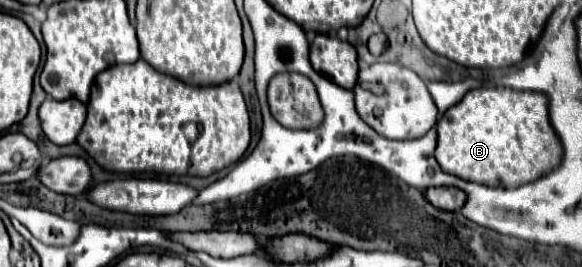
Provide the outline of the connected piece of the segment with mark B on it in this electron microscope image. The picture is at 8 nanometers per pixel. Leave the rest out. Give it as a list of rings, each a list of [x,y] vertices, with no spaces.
[[[480,87],[468,91],[436,125],[438,165],[460,179],[492,187],[516,187],[552,171],[562,159],[562,143],[548,119],[548,97],[536,91]]]

